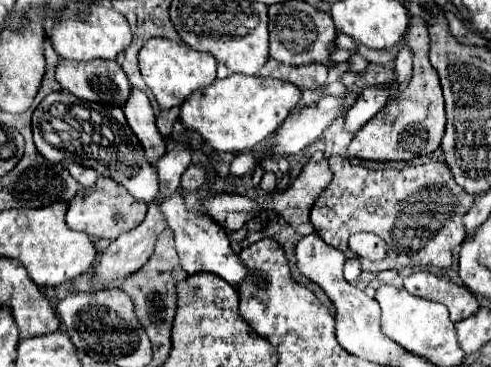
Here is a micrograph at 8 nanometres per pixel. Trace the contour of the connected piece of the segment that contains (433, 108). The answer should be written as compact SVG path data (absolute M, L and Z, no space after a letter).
M410 16L410 28L406 32L404 46L412 50L414 76L406 88L398 90L394 98L386 104L382 112L378 112L370 122L364 124L362 130L356 132L348 146L350 158L388 162L388 160L414 160L416 156L432 154L440 148L440 140L446 128L446 112L444 98L438 74L434 72L428 60L428 26L422 18Z

